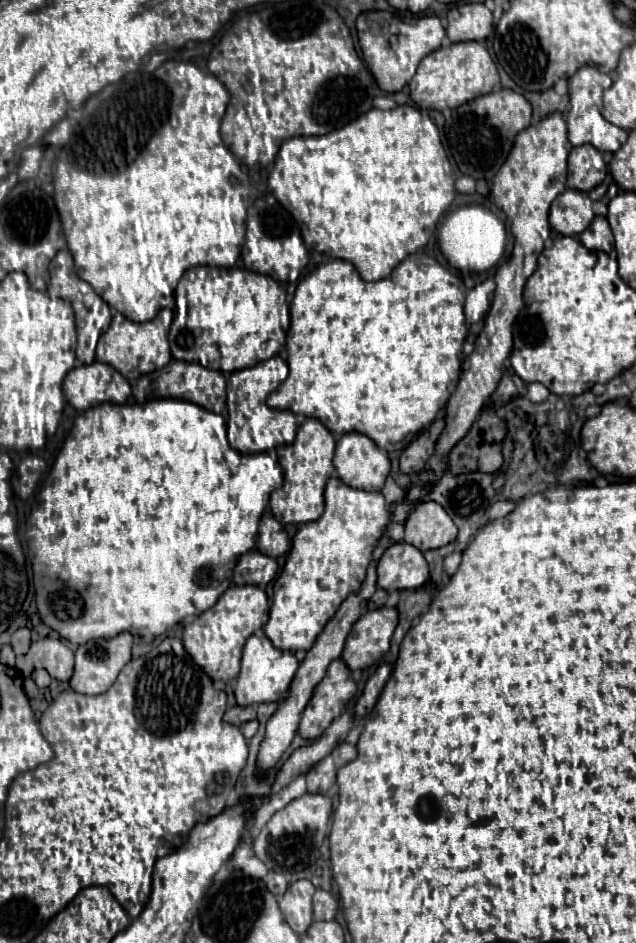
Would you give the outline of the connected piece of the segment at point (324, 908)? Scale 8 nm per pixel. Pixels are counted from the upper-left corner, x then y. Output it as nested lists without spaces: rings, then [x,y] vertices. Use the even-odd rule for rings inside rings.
[[[318,889],[314,893],[314,901],[312,903],[314,903],[314,921],[332,921],[334,919],[338,901],[328,891]]]

